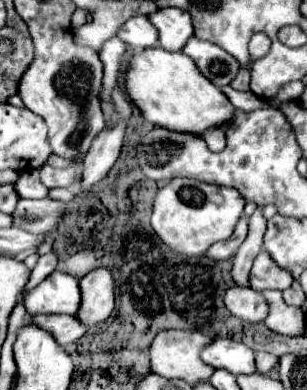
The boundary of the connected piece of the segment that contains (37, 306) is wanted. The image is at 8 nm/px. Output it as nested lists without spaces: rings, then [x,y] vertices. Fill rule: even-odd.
[[[54,271],[36,289],[26,293],[24,305],[30,315],[38,313],[76,315],[80,307],[78,279],[68,273]]]

